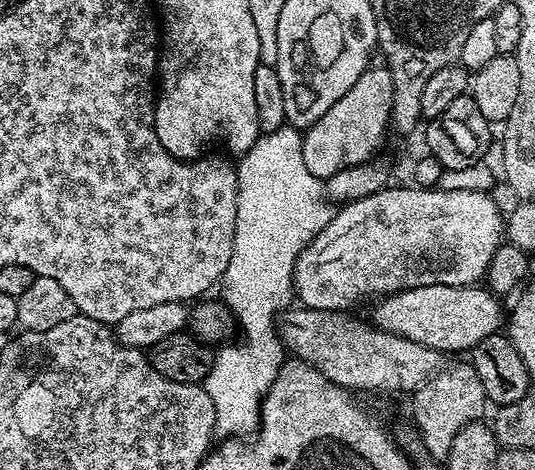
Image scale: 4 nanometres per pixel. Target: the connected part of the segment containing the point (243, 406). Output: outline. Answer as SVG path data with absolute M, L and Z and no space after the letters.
M286 124L280 126L275 132L270 134L261 134L255 140L255 144L251 144L251 148L246 154L240 155L239 161L236 163L237 168L237 211L235 212L235 236L231 244L231 260L227 260L227 272L223 272L219 283L220 301L225 303L225 307L230 310L234 319L239 320L239 326L245 329L245 335L242 336L241 342L237 342L234 346L225 344L220 347L213 355L213 367L211 372L204 380L205 391L207 396L211 396L211 404L215 404L215 424L217 425L216 433L221 436L249 436L256 431L261 424L261 399L271 388L271 384L277 375L277 369L280 368L283 358L283 347L281 339L277 336L275 326L275 312L280 312L290 305L289 301L294 301L295 291L293 289L293 269L299 260L299 256L305 249L315 240L315 236L319 236L319 232L323 232L323 228L327 228L327 224L331 224L335 213L334 203L330 202L322 179L316 174L307 172L307 164L303 164L303 148L301 147L302 131L293 129L292 126Z

